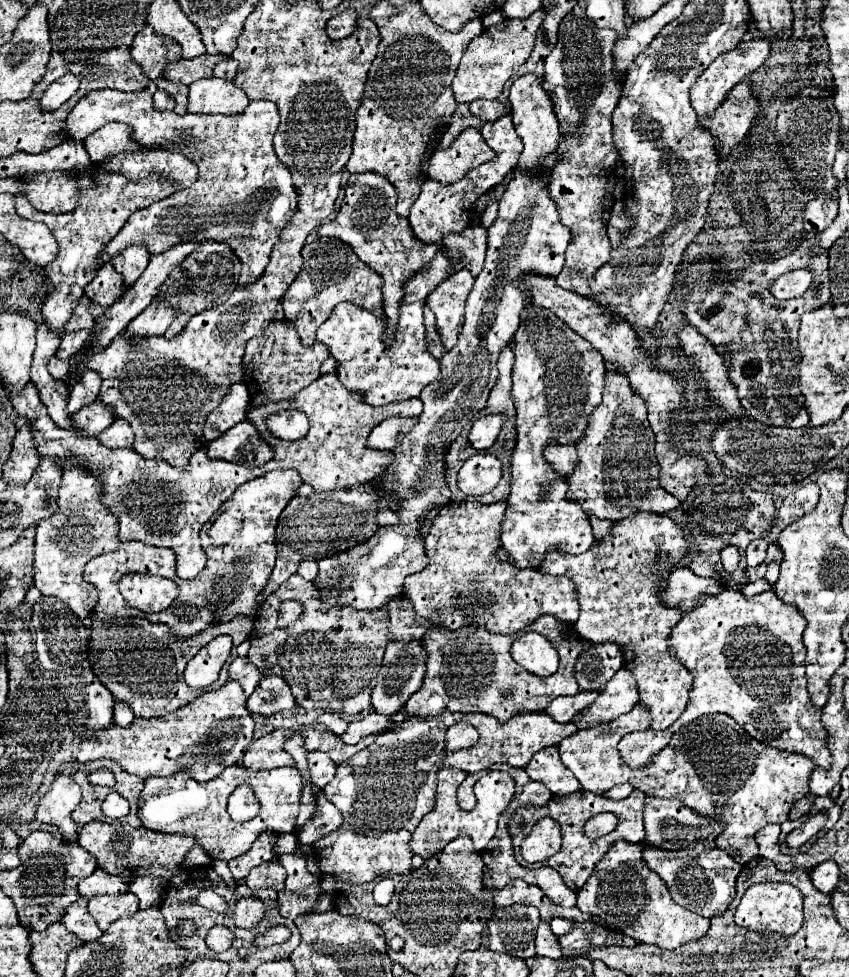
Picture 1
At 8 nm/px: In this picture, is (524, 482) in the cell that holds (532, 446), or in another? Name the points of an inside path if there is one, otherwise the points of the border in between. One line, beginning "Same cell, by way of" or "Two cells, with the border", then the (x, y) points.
Same cell, by way of (526, 464)

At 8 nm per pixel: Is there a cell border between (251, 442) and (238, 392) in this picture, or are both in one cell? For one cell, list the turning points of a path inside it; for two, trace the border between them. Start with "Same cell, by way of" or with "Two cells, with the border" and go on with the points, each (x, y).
Two cells, with the border (207, 443), (219, 438), (224, 432), (230, 430), (232, 426), (238, 424), (238, 422), (247, 419)

